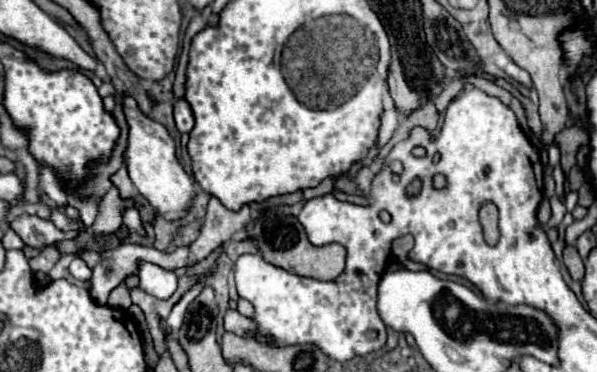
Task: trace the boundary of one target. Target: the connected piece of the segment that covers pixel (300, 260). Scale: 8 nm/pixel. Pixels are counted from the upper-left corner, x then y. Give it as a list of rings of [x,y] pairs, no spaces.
[[[260,211],[252,219],[252,223],[246,227],[246,237],[256,241],[258,251],[262,253],[262,257],[268,263],[272,263],[276,267],[282,267],[282,269],[286,269],[290,273],[320,279],[320,281],[332,281],[344,271],[346,249],[342,245],[338,245],[338,243],[330,243],[330,245],[324,245],[324,247],[314,247],[308,241],[306,233],[304,233],[304,227],[300,225],[300,221],[296,217],[290,217],[290,215],[278,217],[278,215]]]

